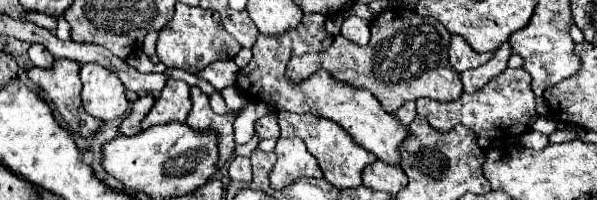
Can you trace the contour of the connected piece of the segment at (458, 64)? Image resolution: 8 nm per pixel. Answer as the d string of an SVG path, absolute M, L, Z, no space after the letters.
M451 36L451 46L449 46L449 62L451 66L461 74L465 70L477 68L481 64L485 64L493 54L479 54L473 52L471 46L467 46L467 42L459 36Z

